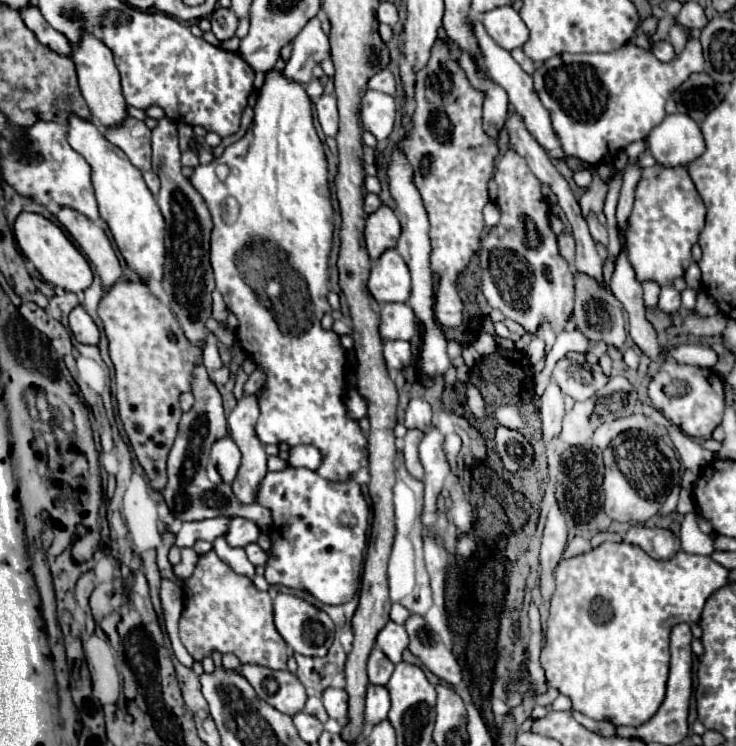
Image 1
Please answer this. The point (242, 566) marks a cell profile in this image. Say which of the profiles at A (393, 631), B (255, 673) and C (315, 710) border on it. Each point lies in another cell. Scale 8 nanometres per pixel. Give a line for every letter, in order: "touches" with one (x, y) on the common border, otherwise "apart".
A: apart
B: apart
C: apart

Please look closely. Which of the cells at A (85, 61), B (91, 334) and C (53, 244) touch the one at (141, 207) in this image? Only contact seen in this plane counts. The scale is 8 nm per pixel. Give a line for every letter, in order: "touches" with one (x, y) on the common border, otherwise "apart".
A: touches (98, 124)
B: apart
C: apart

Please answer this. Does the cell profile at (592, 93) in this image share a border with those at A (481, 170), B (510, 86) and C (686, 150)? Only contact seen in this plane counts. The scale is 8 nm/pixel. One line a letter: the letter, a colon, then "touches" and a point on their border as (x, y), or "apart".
A: apart
B: touches (550, 117)
C: touches (655, 126)

